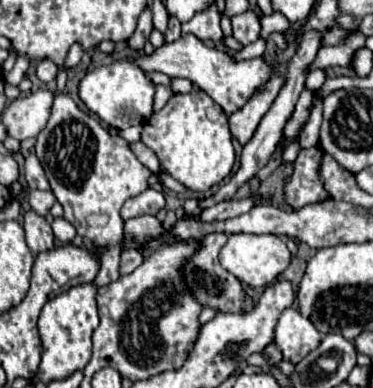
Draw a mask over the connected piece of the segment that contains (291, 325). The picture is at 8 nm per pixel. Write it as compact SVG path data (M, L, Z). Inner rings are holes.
M285 308L275 326L275 344L283 352L285 360L297 364L321 342L319 330L313 322L299 314L295 308Z

